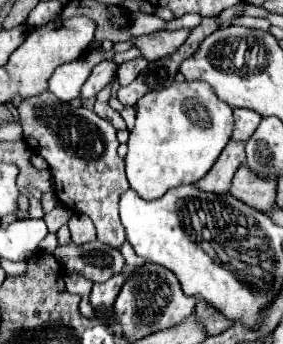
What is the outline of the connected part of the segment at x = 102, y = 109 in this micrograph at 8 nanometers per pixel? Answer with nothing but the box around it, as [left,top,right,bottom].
[95,84,125,129]

